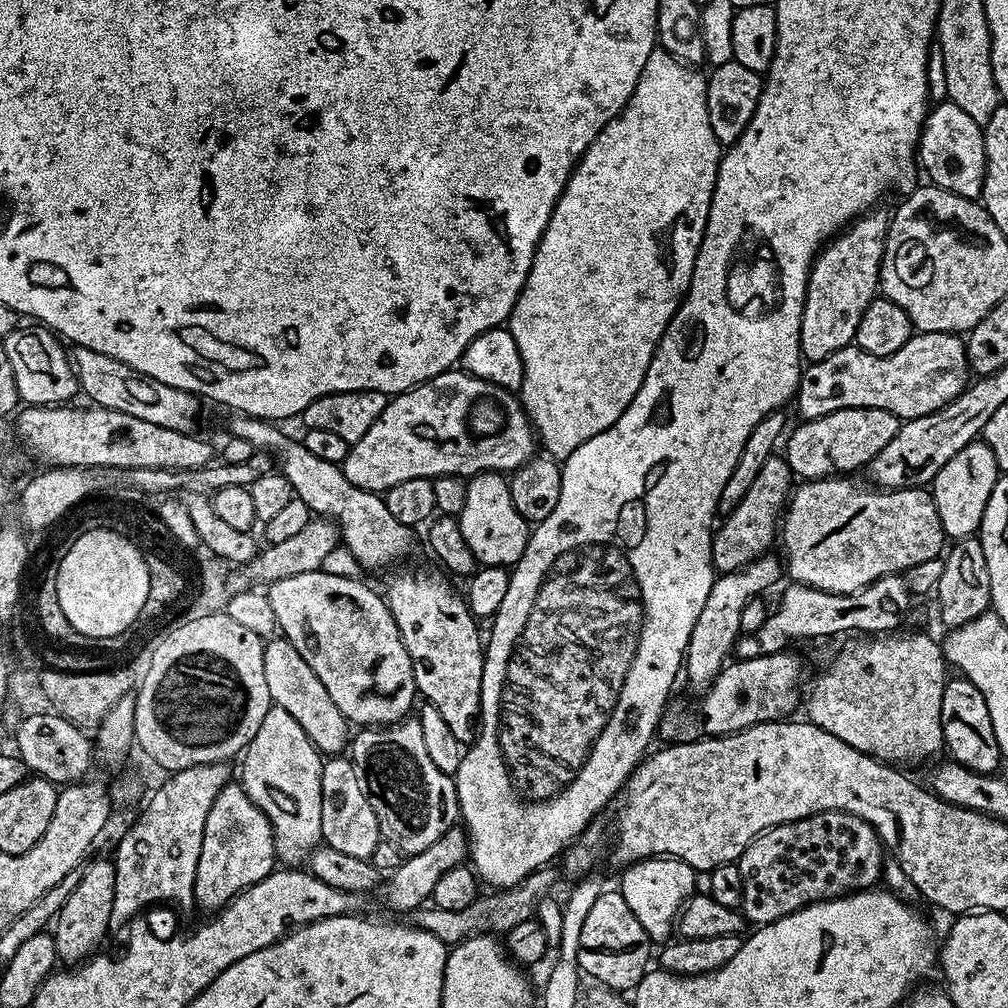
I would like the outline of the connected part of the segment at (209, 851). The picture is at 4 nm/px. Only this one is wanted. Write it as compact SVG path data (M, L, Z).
M229 782L214 800L207 815L205 834L202 839L201 857L198 858L197 874L194 878L193 894L195 903L201 908L219 910L239 896L251 884L256 884L264 876L268 876L277 867L276 847L272 837L272 823L266 818L258 806L246 794L243 783Z

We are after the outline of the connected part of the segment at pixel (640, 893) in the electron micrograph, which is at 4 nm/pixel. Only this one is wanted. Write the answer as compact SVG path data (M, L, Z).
M654 856L627 865L623 872L624 877L618 884L618 891L626 898L626 906L630 906L630 910L634 914L634 918L638 918L642 930L646 930L649 940L653 942L671 941L685 902L697 891L697 869L681 860Z

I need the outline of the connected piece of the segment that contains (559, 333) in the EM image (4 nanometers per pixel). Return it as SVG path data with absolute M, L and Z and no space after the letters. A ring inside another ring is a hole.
M652 51L628 105L600 131L598 138L594 138L592 145L584 151L583 158L576 163L576 169L562 190L540 244L536 247L530 274L506 321L510 334L514 334L514 342L518 342L518 354L522 354L524 377L518 393L520 405L528 415L543 451L557 461L564 461L574 454L574 450L578 450L578 446L582 446L582 442L590 442L594 434L602 434L602 430L618 422L626 406L630 406L634 394L638 394L642 378L646 378L650 358L654 358L658 342L668 329L672 315L679 310L680 302L688 291L688 283L692 281L722 155L722 145L718 138L714 138L714 130L710 130L710 114L706 106L708 85L705 77L696 72L699 71L695 67L680 63L668 52Z

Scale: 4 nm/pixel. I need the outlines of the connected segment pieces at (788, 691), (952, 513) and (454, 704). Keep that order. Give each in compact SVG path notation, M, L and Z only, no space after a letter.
M791 651L775 652L769 656L759 656L749 660L736 660L721 669L715 680L708 685L702 699L706 701L706 710L710 710L710 728L726 730L730 724L730 716L738 710L738 726L752 728L756 724L769 724L771 720L787 720L793 715L796 707L802 704L802 688L800 692L800 660L791 656Z
M982 442L967 444L965 448L958 450L958 454L954 454L954 458L950 458L950 462L946 462L946 466L942 466L942 470L938 470L938 474L932 479L930 491L945 537L959 541L971 537L979 529L986 502L996 485L997 475L994 454L991 453L990 446Z
M400 572L389 582L386 599L410 654L417 693L444 719L449 734L468 746L478 735L485 649L467 599L459 596L448 585L449 577L440 572Z

